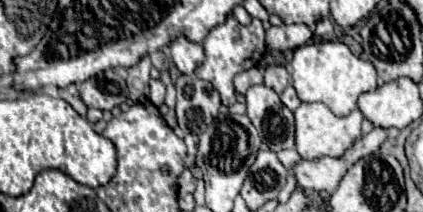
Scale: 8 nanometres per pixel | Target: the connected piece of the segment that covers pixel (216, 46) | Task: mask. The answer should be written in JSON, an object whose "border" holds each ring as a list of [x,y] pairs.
{"border":[[[228,17],[226,23],[214,27],[206,35],[206,39],[204,39],[206,59],[198,67],[196,75],[198,75],[198,79],[210,81],[218,89],[218,93],[222,97],[222,105],[234,105],[236,103],[236,99],[234,99],[234,77],[238,73],[254,67],[262,59],[264,51],[266,51],[264,29],[262,29],[262,23],[258,19],[254,19],[254,23],[250,23],[248,27],[242,27],[234,17]]]}

